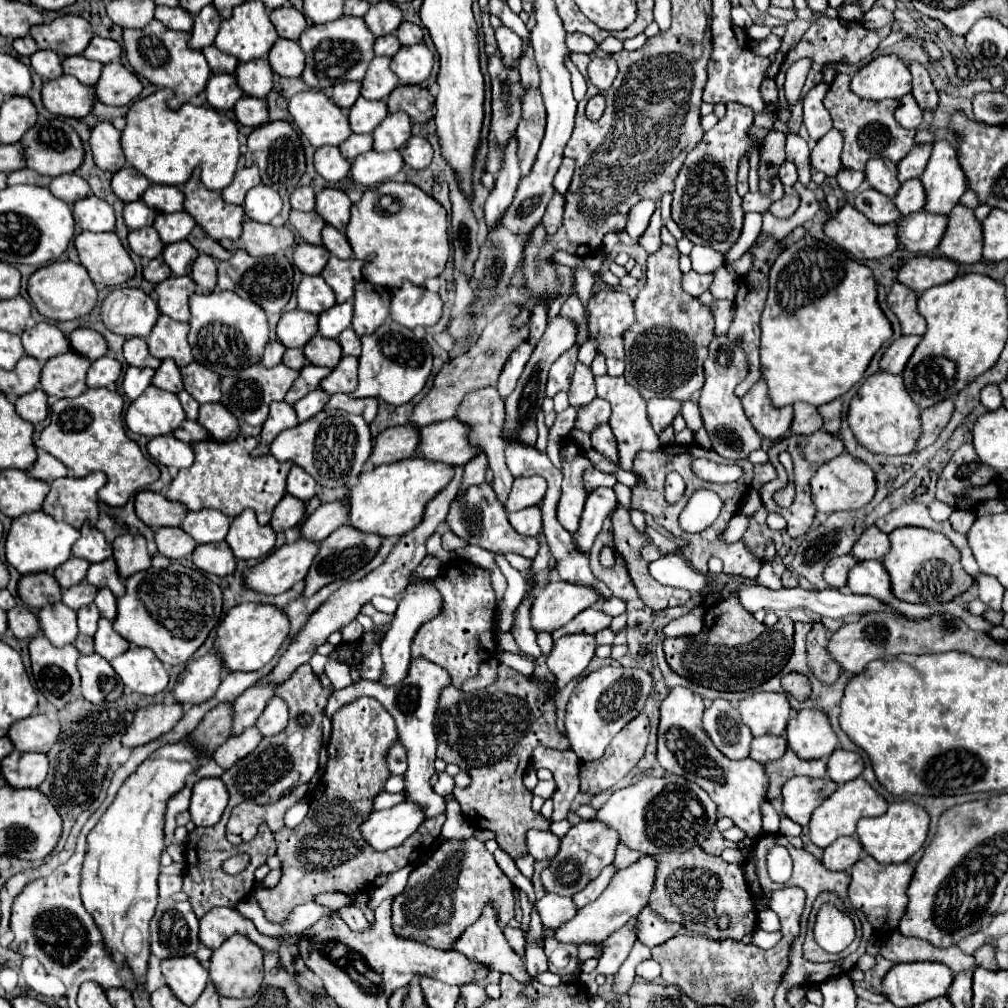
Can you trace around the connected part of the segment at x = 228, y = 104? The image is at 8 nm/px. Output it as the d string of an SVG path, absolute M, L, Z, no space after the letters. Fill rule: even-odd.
M211 75L205 87L207 101L219 111L229 111L243 97L235 75Z

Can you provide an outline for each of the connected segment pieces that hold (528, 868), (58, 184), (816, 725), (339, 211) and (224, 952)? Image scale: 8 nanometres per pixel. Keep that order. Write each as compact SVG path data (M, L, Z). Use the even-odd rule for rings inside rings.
M531 855L519 857L519 859L515 859L515 863L517 863L519 871L521 871L521 873L523 873L527 879L531 879L531 877L533 877L533 863L535 863L535 859L533 859Z
M67 173L67 175L55 177L53 183L49 185L49 189L55 197L63 199L69 205L73 205L79 199L85 199L89 195L89 183L85 183L85 179L79 177L77 173Z
M817 707L801 709L787 725L787 743L801 759L827 761L839 739L829 723L829 715Z
M323 189L317 195L317 207L315 211L325 219L325 223L333 225L341 233L347 229L349 217L351 217L351 199L341 189Z
M233 935L213 951L209 981L217 987L221 997L255 997L263 983L263 949L243 935Z

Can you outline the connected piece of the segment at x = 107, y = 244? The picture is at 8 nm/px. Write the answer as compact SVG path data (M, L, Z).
M83 231L75 237L75 249L95 285L115 287L135 275L135 263L115 232Z

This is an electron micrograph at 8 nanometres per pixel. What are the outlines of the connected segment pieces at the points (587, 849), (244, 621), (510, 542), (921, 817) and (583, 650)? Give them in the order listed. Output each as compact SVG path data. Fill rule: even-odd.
M597 819L573 825L561 839L561 849L557 857L549 861L549 867L541 875L545 889L559 895L575 895L577 891L587 887L587 883L593 881L609 863L613 863L617 845L619 845L619 833Z
M241 603L233 607L227 617L221 621L217 629L215 651L221 653L227 671L257 671L267 665L277 651L281 649L283 641L287 639L291 629L289 617L283 609L265 603Z
M481 483L481 487L471 487L465 493L465 499L461 499L461 503L457 503L457 501L451 503L451 511L447 515L447 525L453 533L463 537L467 543L483 547L487 551L513 551L513 553L519 553L529 559L535 559L539 553L539 537L519 535L511 527L511 523L507 521L507 513L501 513L501 509L499 509L499 501L495 499L493 487L487 483Z
M899 801L891 803L887 813L881 817L865 817L857 823L857 839L861 841L863 849L875 857L879 863L905 863L913 853L917 853L929 831L929 813L925 807L911 803L911 801Z
M573 633L565 635L553 643L553 649L547 657L547 665L555 675L557 689L563 689L571 679L579 677L589 661L595 657L597 641L595 635Z

